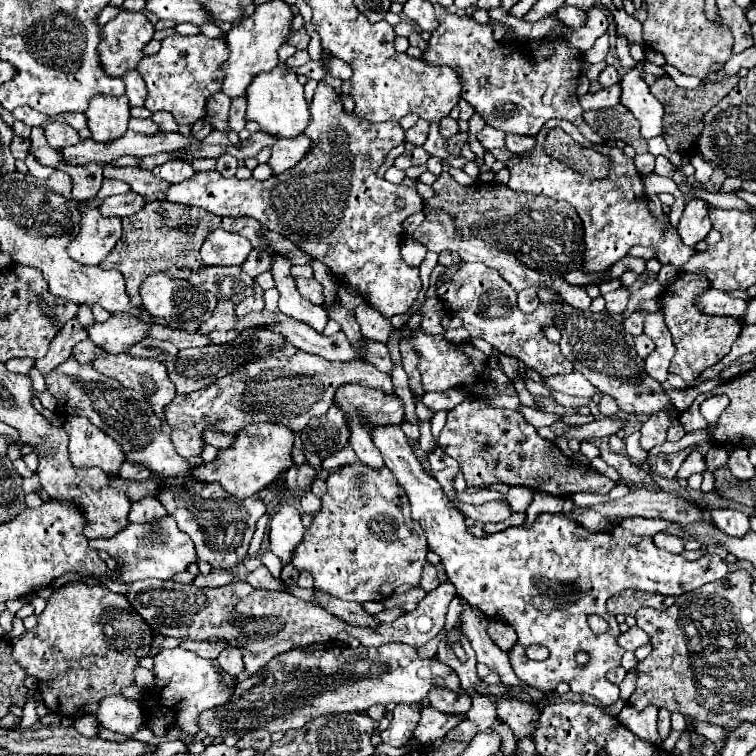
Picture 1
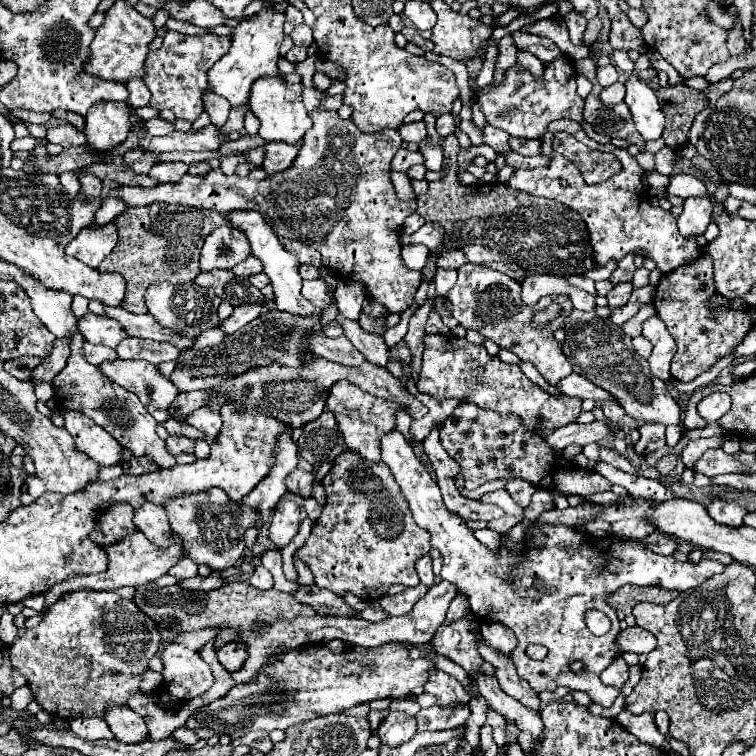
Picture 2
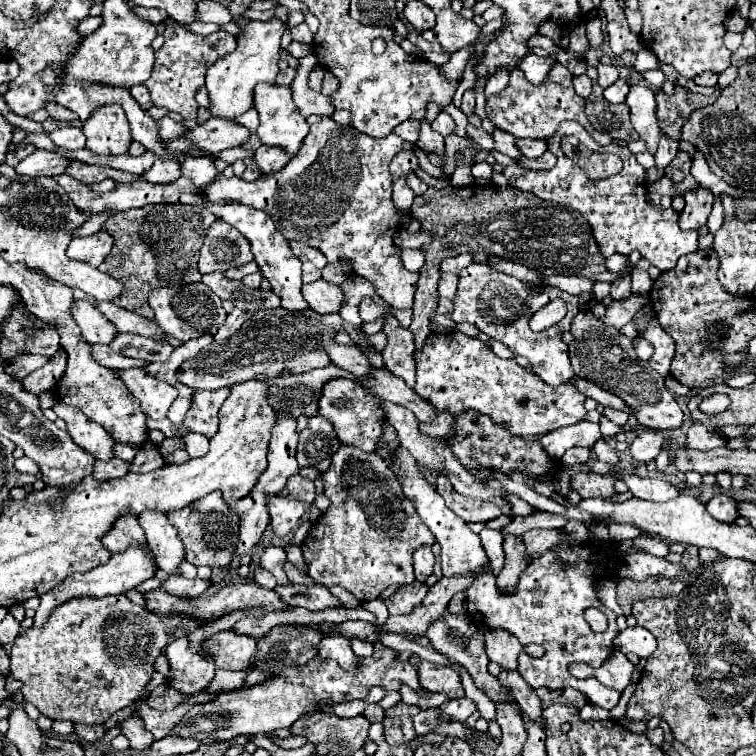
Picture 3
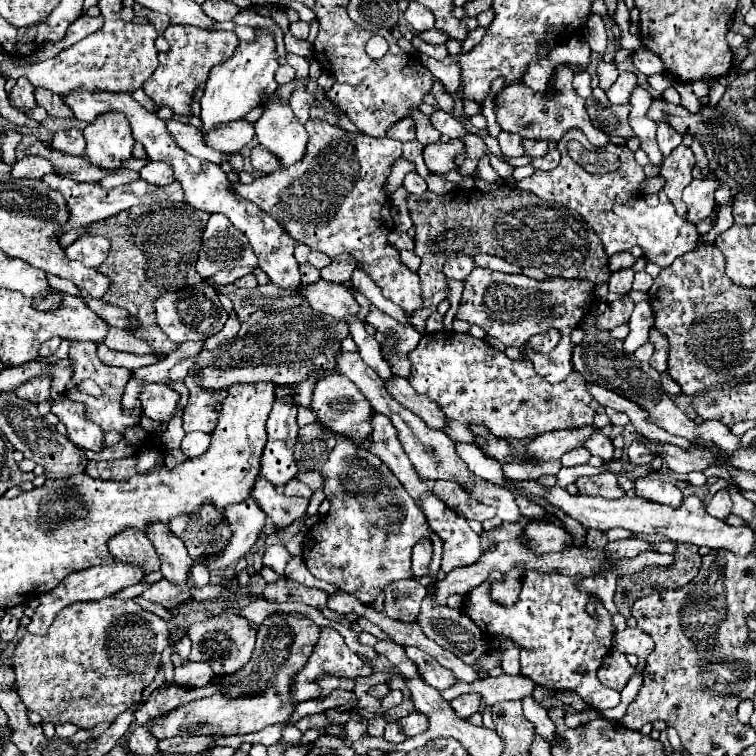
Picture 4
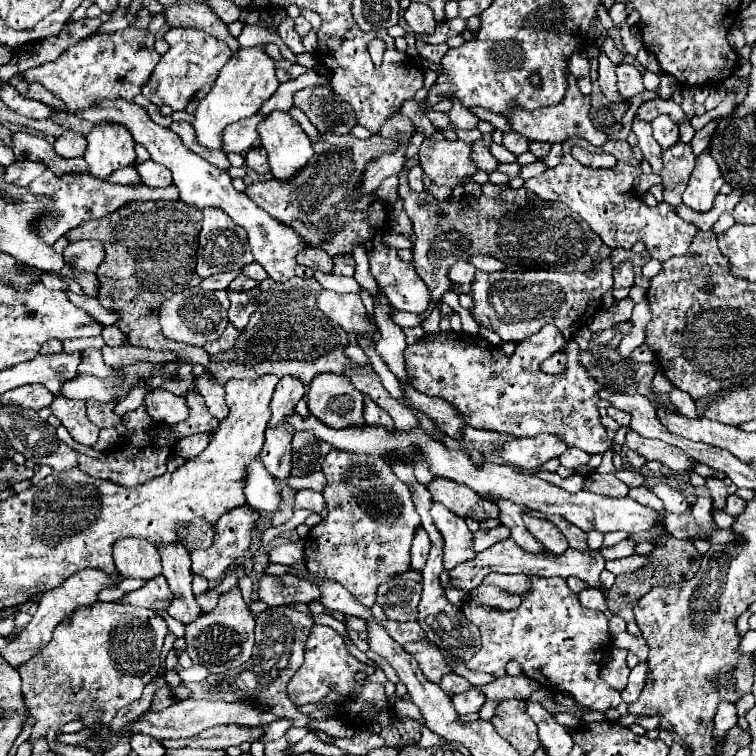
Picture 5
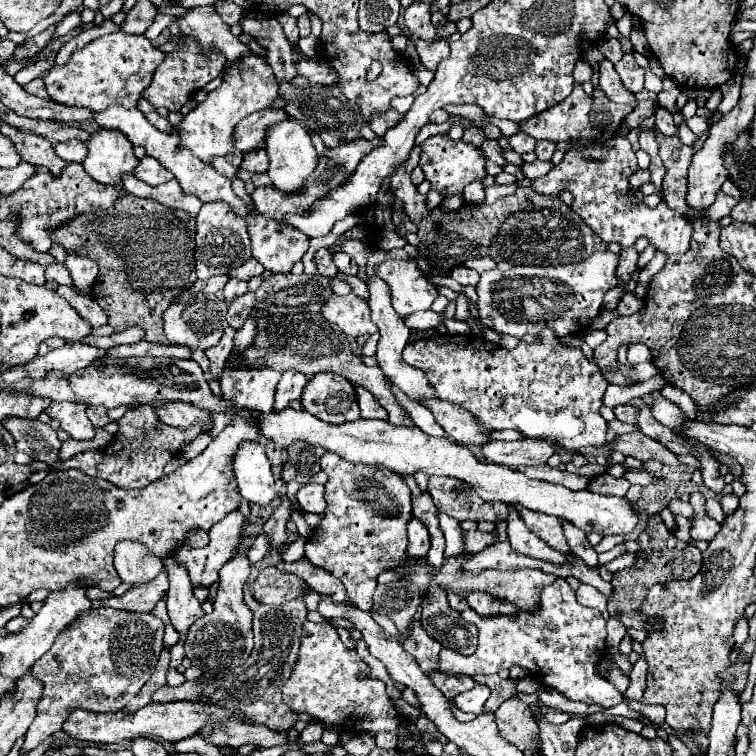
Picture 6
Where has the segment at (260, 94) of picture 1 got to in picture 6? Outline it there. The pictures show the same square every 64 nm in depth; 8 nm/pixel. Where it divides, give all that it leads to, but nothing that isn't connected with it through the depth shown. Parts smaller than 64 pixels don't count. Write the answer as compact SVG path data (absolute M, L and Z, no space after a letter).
M292 118L282 120L268 130L264 138L264 146L270 160L268 176L272 178L272 184L280 188L280 192L300 192L300 188L304 188L304 180L314 172L316 160L318 160L306 128Z

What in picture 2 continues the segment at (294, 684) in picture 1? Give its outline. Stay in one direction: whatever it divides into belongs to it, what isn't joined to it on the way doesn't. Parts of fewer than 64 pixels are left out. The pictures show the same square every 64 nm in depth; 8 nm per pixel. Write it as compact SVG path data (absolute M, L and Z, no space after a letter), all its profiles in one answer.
M396 642L380 648L350 646L344 652L332 652L324 644L314 644L310 650L302 648L300 652L290 650L274 664L266 664L248 684L234 686L224 698L194 712L186 728L206 740L224 734L240 738L252 730L286 730L288 726L382 698L398 700L418 696L424 692L428 672L438 668L432 660L412 660L408 654L408 648Z

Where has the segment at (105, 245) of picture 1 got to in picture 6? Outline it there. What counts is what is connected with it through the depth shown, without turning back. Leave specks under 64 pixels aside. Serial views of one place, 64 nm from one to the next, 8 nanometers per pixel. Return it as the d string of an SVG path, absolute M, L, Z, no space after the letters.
M68 252L64 264L66 264L78 292L88 294L88 288L94 284L96 274L98 274L98 262L88 256L82 256L78 252Z

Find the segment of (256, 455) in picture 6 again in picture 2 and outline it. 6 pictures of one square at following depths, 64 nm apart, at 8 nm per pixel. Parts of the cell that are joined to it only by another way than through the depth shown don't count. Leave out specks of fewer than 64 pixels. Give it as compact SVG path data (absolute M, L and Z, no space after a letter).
M282 500L276 506L272 522L270 522L270 530L268 530L270 532L268 538L272 540L276 550L282 550L298 534L300 512L302 512L300 506L296 502L290 502L290 500Z

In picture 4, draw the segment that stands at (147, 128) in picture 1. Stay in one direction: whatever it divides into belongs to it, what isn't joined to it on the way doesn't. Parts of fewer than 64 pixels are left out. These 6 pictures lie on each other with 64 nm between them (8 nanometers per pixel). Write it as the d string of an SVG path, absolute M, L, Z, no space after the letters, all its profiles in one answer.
M166 120L166 128L168 128L168 132L172 132L174 142L180 144L188 154L204 158L208 162L216 162L216 164L226 160L224 154L218 154L212 148L204 146L200 130L194 128L192 124L180 124L180 122L174 122L174 120Z

